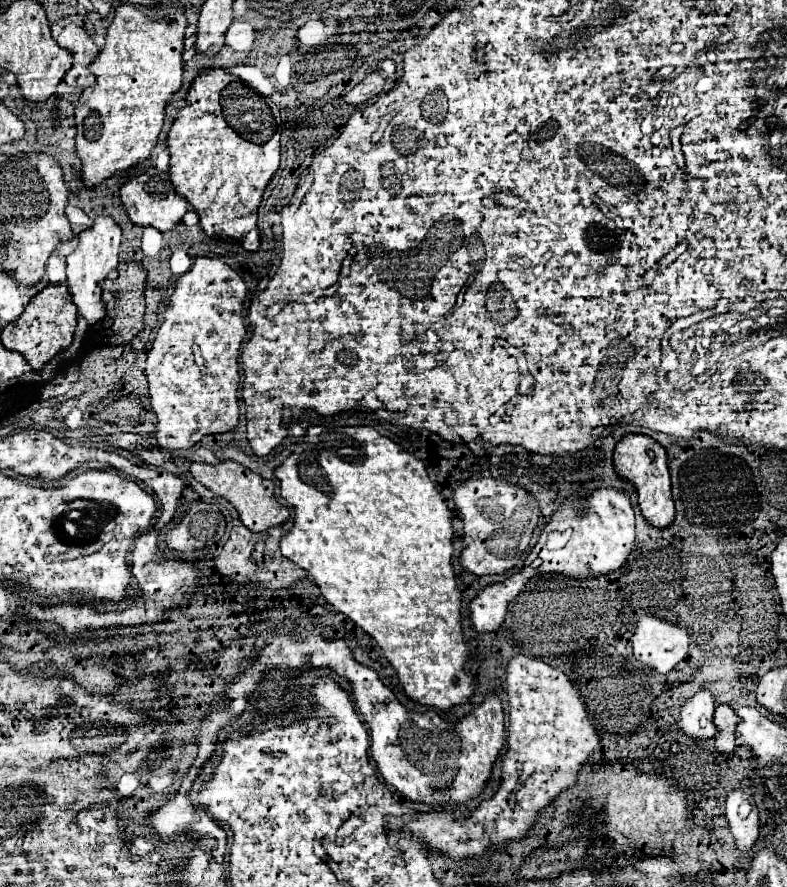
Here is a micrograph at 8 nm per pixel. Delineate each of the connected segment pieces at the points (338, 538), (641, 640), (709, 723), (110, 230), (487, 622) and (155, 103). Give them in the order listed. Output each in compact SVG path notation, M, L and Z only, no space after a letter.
M308 426L306 434L296 444L296 450L282 462L282 466L278 466L274 470L274 476L280 480L282 498L288 504L292 504L292 508L294 508L292 528L288 532L284 532L284 536L280 538L282 556L290 558L300 568L304 568L314 578L322 596L338 612L346 614L356 626L366 630L378 642L378 646L384 650L384 656L388 658L388 662L396 670L400 684L404 686L406 694L412 700L416 700L420 704L428 704L428 706L438 706L440 710L448 710L454 704L466 702L474 692L474 680L464 672L464 662L468 658L468 646L464 644L462 630L460 630L460 598L462 598L462 592L456 586L454 568L452 568L454 548L452 548L450 508L446 506L442 494L434 488L432 480L428 478L424 462L420 458L416 458L414 454L410 454L408 450L404 450L402 446L398 446L396 442L392 442L390 438L378 434L370 426L338 426L338 428Z
M644 614L636 620L632 642L636 660L658 672L670 672L686 656L690 636L676 622Z
M700 688L694 696L682 702L680 728L692 738L712 738L716 734L714 708L716 708L716 700L712 692Z
M98 216L88 230L78 234L76 250L66 258L66 276L68 276L68 292L72 294L72 302L78 306L78 314L86 318L90 324L96 324L104 316L102 304L102 282L114 280L118 276L118 252L120 252L122 228L110 216Z
M506 580L482 588L468 602L470 622L476 632L492 632L504 622L506 614Z
M120 4L114 12L112 24L106 32L106 44L100 54L92 60L90 72L96 76L94 86L84 88L76 108L76 152L82 160L82 176L88 188L100 184L104 178L126 170L150 156L150 150L158 142L158 134L164 122L164 106L176 90L182 86L182 52L186 16L172 8L172 14L162 20L154 20L142 14L132 4Z

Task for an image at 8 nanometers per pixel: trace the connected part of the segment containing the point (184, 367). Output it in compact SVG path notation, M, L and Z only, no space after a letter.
M198 256L194 258L192 268L186 274L178 276L174 294L170 296L166 306L168 310L164 314L164 322L156 332L146 364L152 408L158 416L156 438L162 448L190 448L196 442L200 442L204 434L228 432L238 424L238 356L240 342L246 334L246 326L242 320L244 300L244 280L238 272L234 272L228 264L224 264L218 258Z

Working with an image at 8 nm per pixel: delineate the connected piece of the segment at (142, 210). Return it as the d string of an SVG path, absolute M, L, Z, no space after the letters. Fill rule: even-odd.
M148 168L144 174L124 182L120 186L120 200L122 200L124 208L128 210L128 216L130 216L130 220L134 224L138 224L138 226L154 226L160 232L172 230L188 210L186 198L178 196L174 192L174 186L170 182L168 172L162 172L158 168Z

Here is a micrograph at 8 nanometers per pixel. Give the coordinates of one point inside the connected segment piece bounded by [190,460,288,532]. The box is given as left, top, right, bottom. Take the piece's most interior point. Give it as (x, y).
(253, 496)

